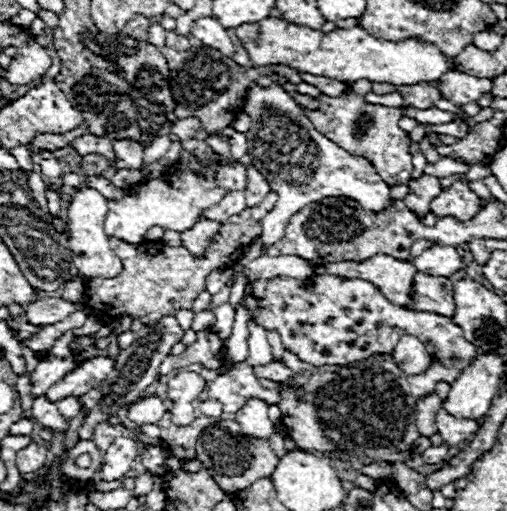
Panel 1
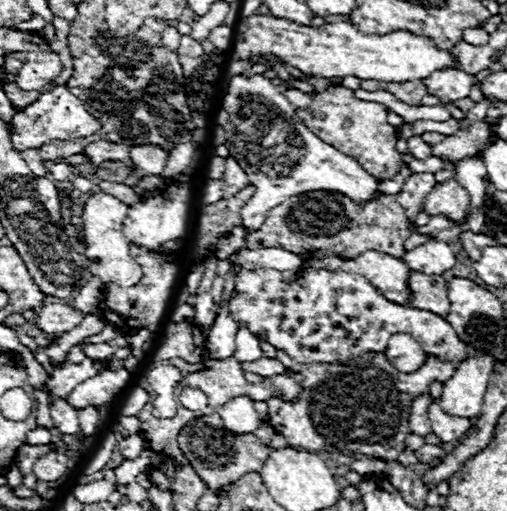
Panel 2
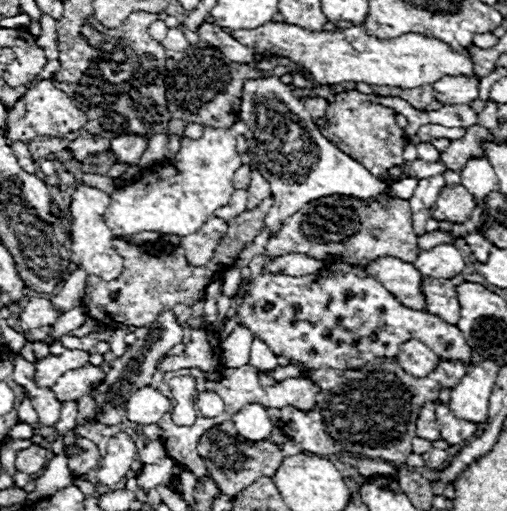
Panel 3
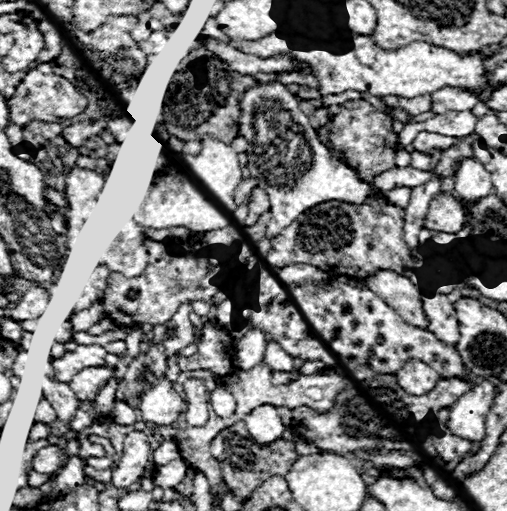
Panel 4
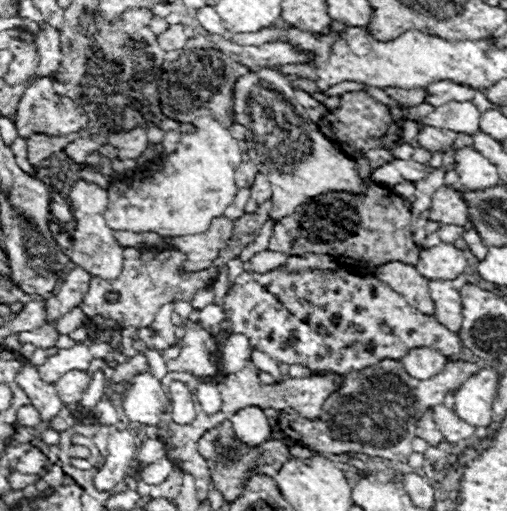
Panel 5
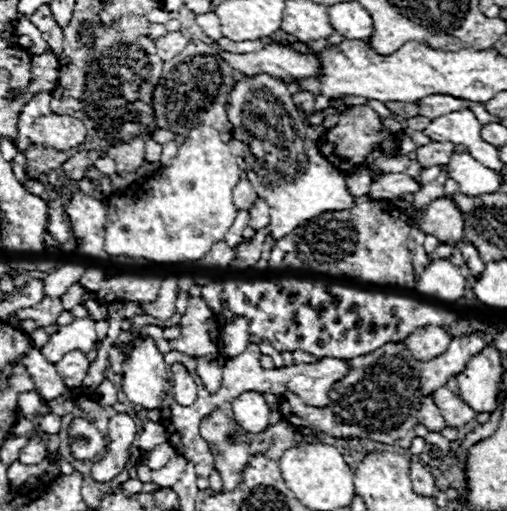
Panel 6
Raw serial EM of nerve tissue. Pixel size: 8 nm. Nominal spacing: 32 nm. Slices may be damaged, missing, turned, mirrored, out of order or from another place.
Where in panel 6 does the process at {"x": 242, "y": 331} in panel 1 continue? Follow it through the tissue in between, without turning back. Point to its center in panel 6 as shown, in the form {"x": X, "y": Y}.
{"x": 235, "y": 337}

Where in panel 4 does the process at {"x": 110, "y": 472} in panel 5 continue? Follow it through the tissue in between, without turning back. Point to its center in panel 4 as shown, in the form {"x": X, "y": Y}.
{"x": 137, "y": 449}

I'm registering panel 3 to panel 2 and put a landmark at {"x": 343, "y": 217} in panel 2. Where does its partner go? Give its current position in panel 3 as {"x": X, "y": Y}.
{"x": 355, "y": 222}

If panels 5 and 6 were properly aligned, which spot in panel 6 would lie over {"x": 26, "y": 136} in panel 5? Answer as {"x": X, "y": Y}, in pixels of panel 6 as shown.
{"x": 25, "y": 151}

